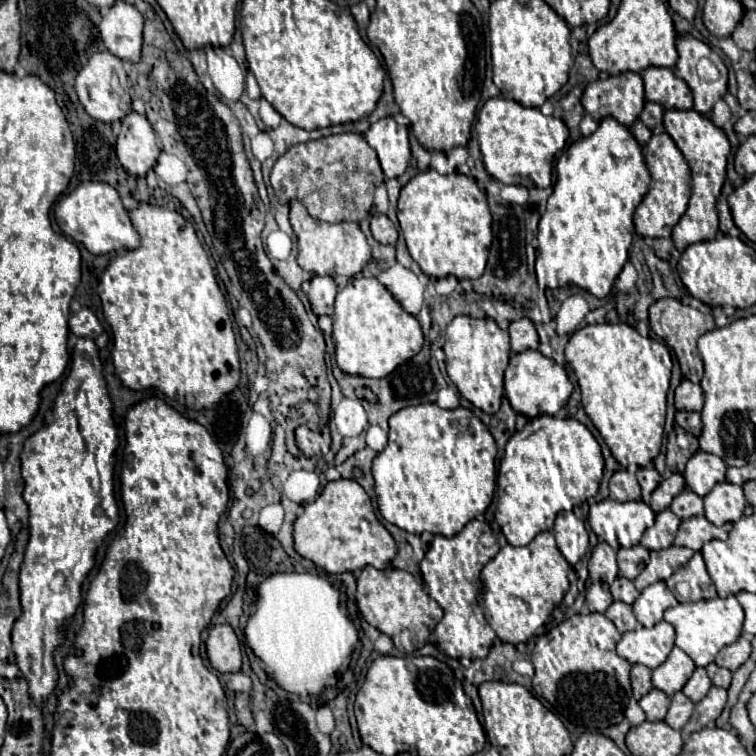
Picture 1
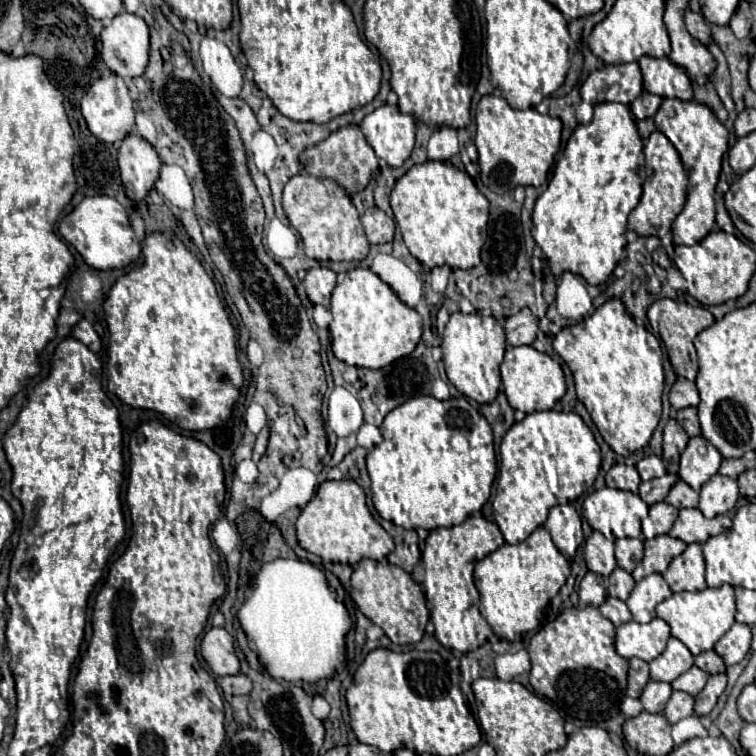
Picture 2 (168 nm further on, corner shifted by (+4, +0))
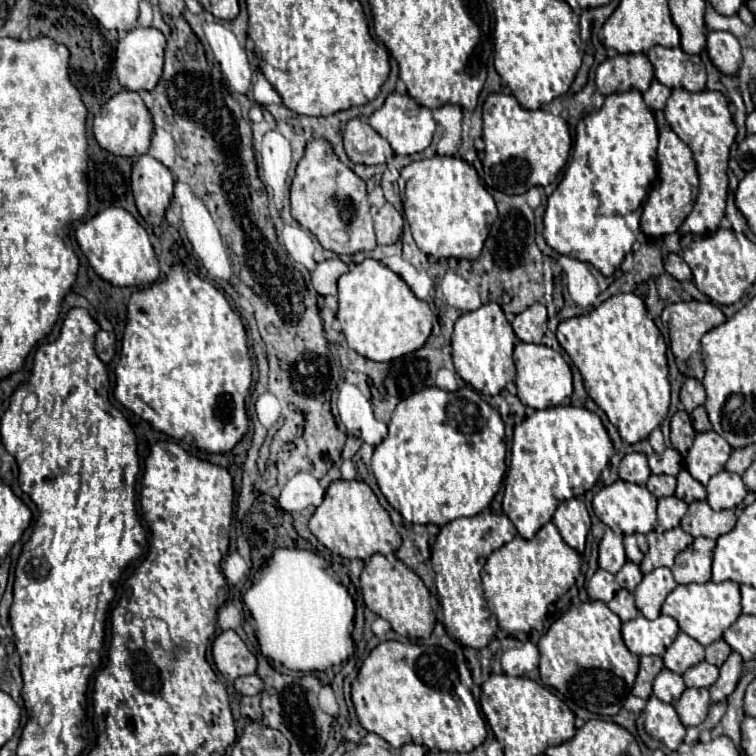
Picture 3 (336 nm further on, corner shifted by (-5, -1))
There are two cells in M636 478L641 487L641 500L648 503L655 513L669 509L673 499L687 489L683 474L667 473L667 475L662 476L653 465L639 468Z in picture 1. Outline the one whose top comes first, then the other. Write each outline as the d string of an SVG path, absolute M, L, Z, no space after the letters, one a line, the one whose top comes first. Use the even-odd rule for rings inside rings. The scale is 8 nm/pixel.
M650 465L645 468L639 468L636 473L636 478L641 487L641 500L643 500L644 503L648 503L653 490L659 486L659 483L661 483L661 480L664 479L665 476L660 475L655 469L655 466Z
M667 473L665 478L659 483L659 486L653 490L650 500L648 501L649 507L651 507L655 513L664 512L671 507L673 499L680 496L680 493L683 493L686 489L683 474Z

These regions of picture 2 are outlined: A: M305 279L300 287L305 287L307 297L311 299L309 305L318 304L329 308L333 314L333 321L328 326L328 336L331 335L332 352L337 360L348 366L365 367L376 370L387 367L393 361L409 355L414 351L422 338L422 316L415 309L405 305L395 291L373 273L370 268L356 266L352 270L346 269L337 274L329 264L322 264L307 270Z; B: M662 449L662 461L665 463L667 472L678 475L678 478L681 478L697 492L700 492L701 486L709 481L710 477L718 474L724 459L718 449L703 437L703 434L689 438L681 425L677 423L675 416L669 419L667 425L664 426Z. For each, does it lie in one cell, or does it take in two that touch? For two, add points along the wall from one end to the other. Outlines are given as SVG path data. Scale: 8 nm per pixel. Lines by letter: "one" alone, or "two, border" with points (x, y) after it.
A: two, border (339, 274), (329, 297), (329, 308)
B: two, border (689, 438), (680, 453), (678, 474)

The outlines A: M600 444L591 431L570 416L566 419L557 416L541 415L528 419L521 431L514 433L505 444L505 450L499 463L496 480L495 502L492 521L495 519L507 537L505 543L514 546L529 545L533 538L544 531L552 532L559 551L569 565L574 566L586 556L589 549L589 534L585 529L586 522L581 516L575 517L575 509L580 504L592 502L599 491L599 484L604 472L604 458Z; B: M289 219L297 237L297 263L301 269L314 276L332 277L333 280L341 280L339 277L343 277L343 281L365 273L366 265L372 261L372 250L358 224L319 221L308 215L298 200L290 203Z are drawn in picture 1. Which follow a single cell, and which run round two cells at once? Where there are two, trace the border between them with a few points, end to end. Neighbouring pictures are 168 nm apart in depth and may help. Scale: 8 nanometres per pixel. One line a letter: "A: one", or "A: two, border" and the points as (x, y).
A: two, border (574, 511), (560, 511), (554, 518), (552, 531)
B: one

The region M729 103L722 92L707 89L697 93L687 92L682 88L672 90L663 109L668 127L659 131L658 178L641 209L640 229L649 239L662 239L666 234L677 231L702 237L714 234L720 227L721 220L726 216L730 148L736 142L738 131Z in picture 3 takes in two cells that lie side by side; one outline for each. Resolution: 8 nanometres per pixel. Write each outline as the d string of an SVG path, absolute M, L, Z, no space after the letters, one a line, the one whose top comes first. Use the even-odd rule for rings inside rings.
M680 88L672 90L663 109L668 128L671 128L692 151L699 176L698 197L694 202L694 209L679 229L681 234L700 237L714 234L720 227L721 220L726 216L729 192L728 159L738 131L729 110L729 103L729 99L722 92L705 89L702 92L693 93Z
M666 127L659 131L657 149L658 178L647 196L640 216L640 229L649 239L662 239L666 234L679 231L688 214L694 209L699 191L699 176L692 151L671 128Z

